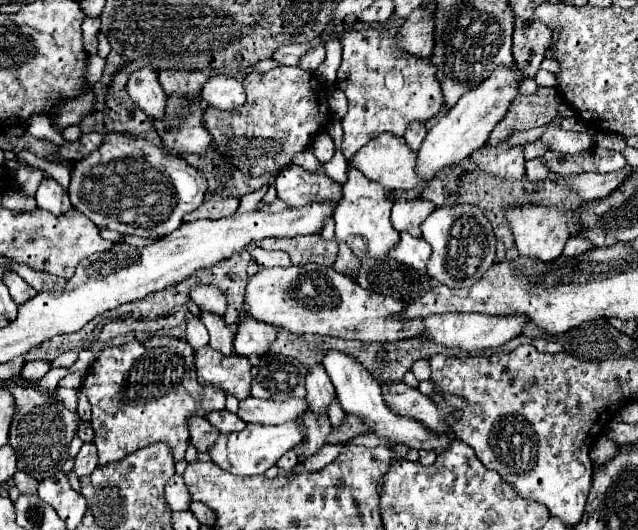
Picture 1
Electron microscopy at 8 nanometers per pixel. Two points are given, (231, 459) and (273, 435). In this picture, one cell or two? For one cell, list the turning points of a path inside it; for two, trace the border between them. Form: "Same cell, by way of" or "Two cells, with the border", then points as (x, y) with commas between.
Same cell, by way of (247, 453)

